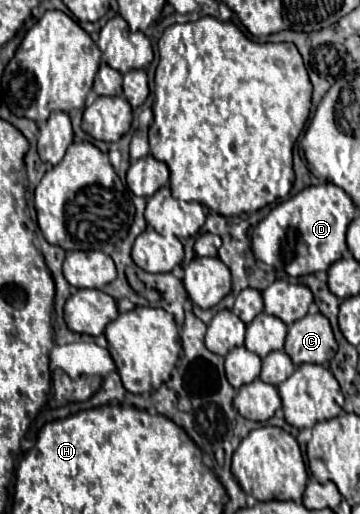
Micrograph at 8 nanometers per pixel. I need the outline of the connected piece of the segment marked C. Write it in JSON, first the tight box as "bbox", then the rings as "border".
{"bbox":[284,311,338,365],"border":[[[310,311],[302,319],[288,327],[284,351],[290,355],[294,365],[318,363],[326,365],[338,351],[330,321],[318,311]]]}

